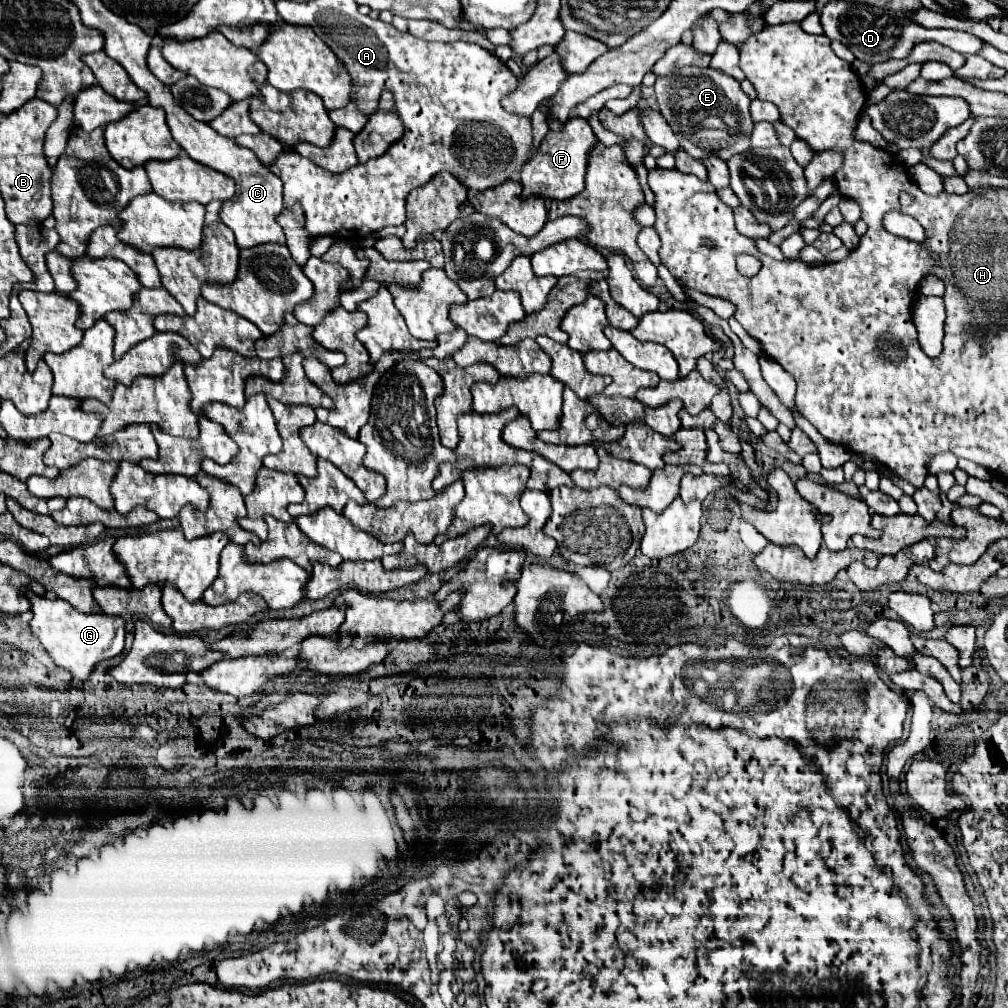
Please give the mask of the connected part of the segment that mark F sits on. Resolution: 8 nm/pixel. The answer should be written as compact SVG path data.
M574 116L566 122L562 132L548 132L538 150L532 154L530 162L522 168L522 186L524 196L538 196L546 200L566 200L574 194L580 194L584 186L584 170L586 170L586 156L590 146L594 146L596 136L590 130L588 122Z

